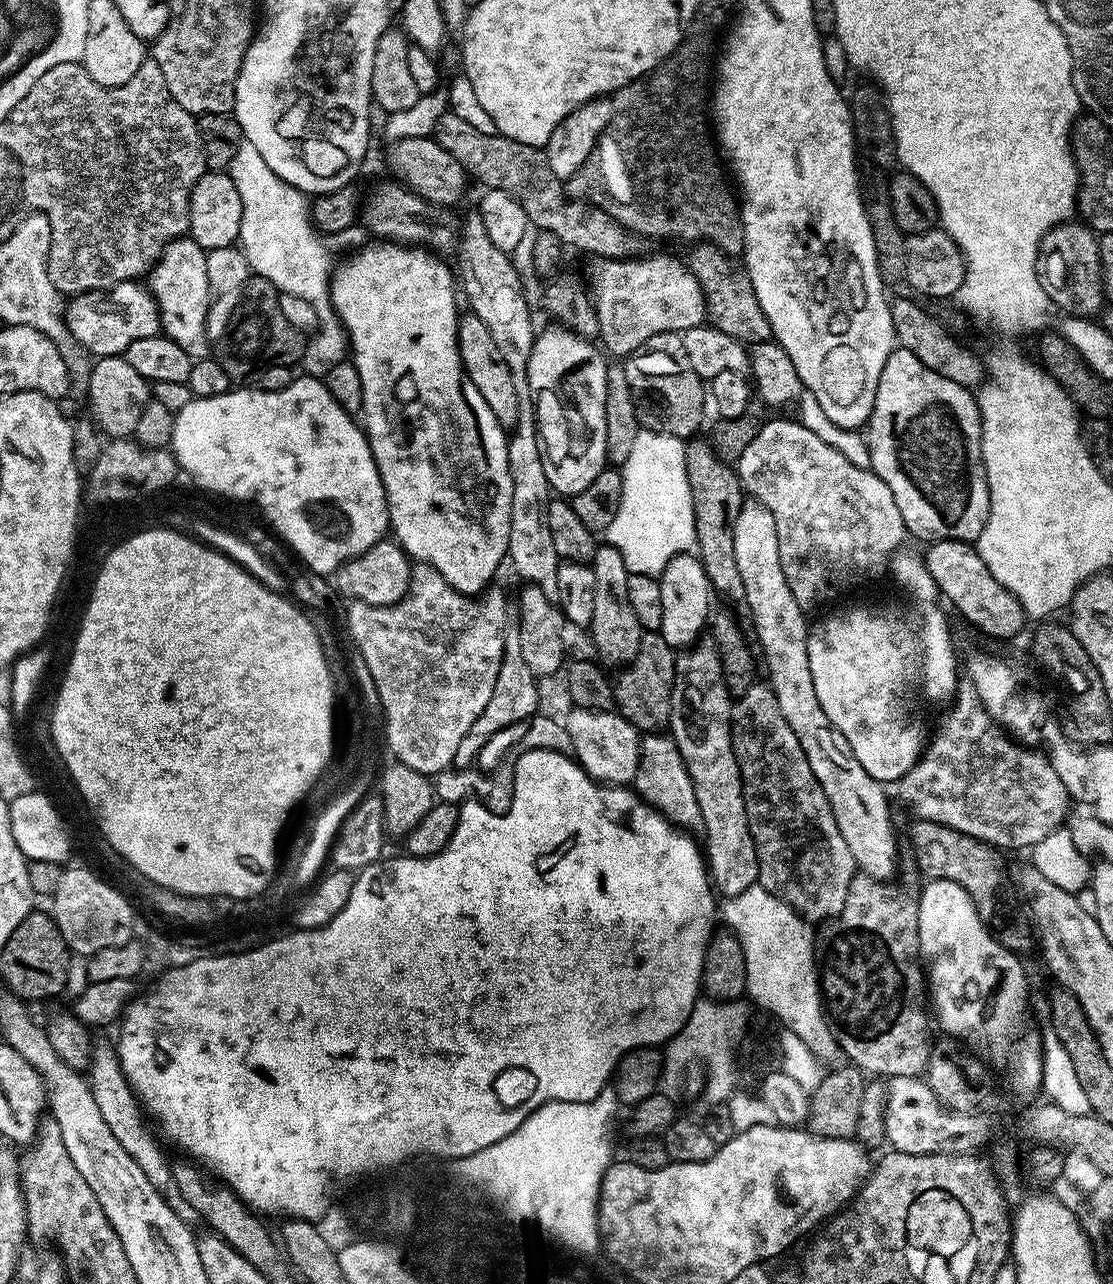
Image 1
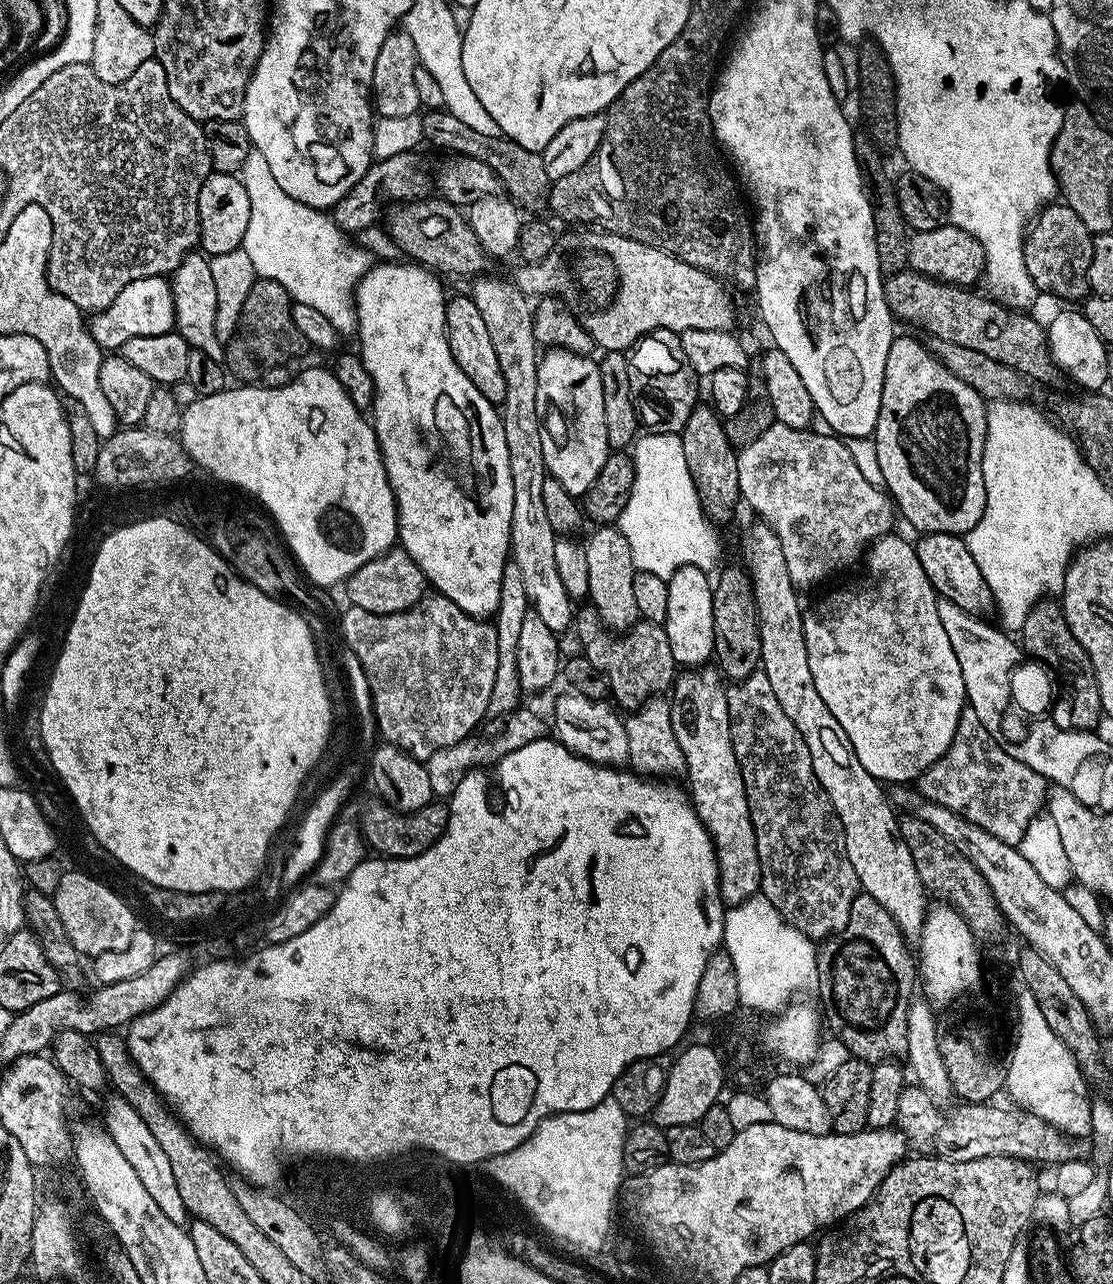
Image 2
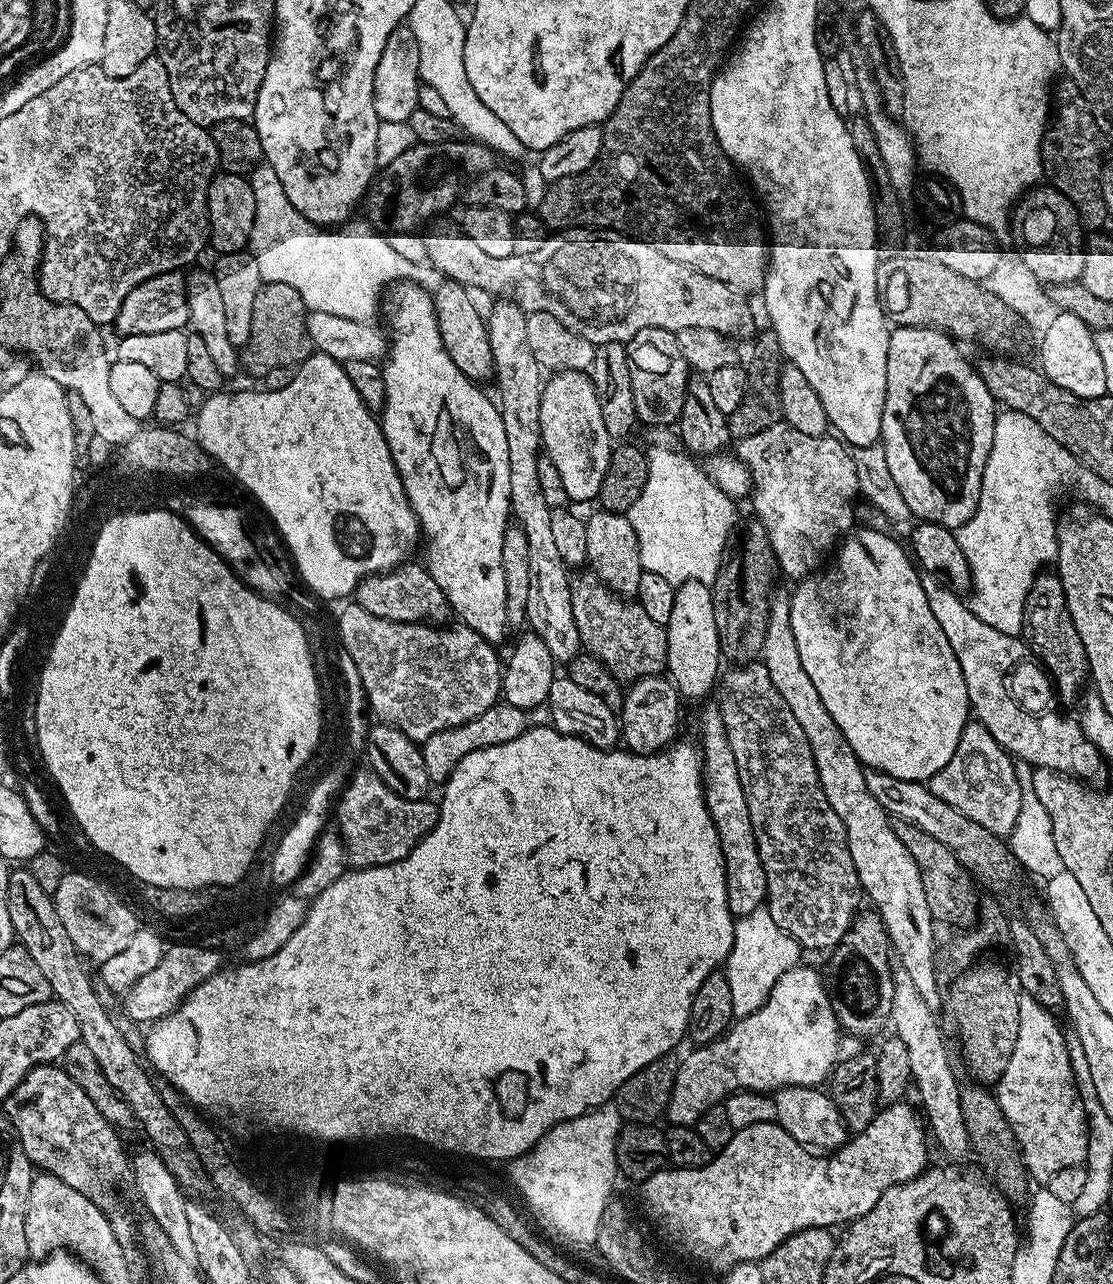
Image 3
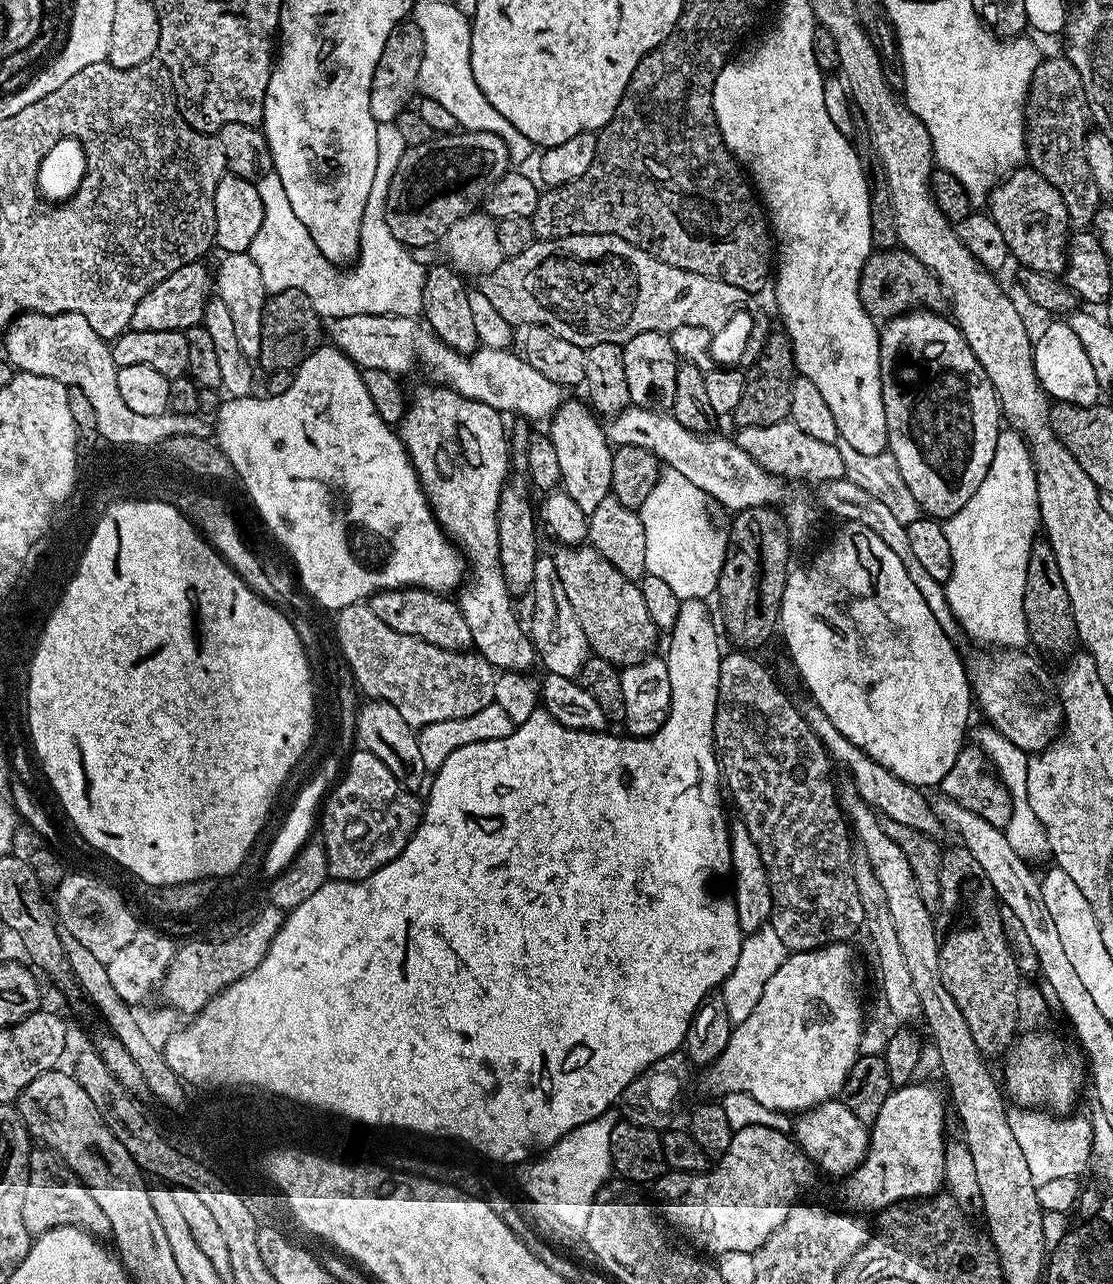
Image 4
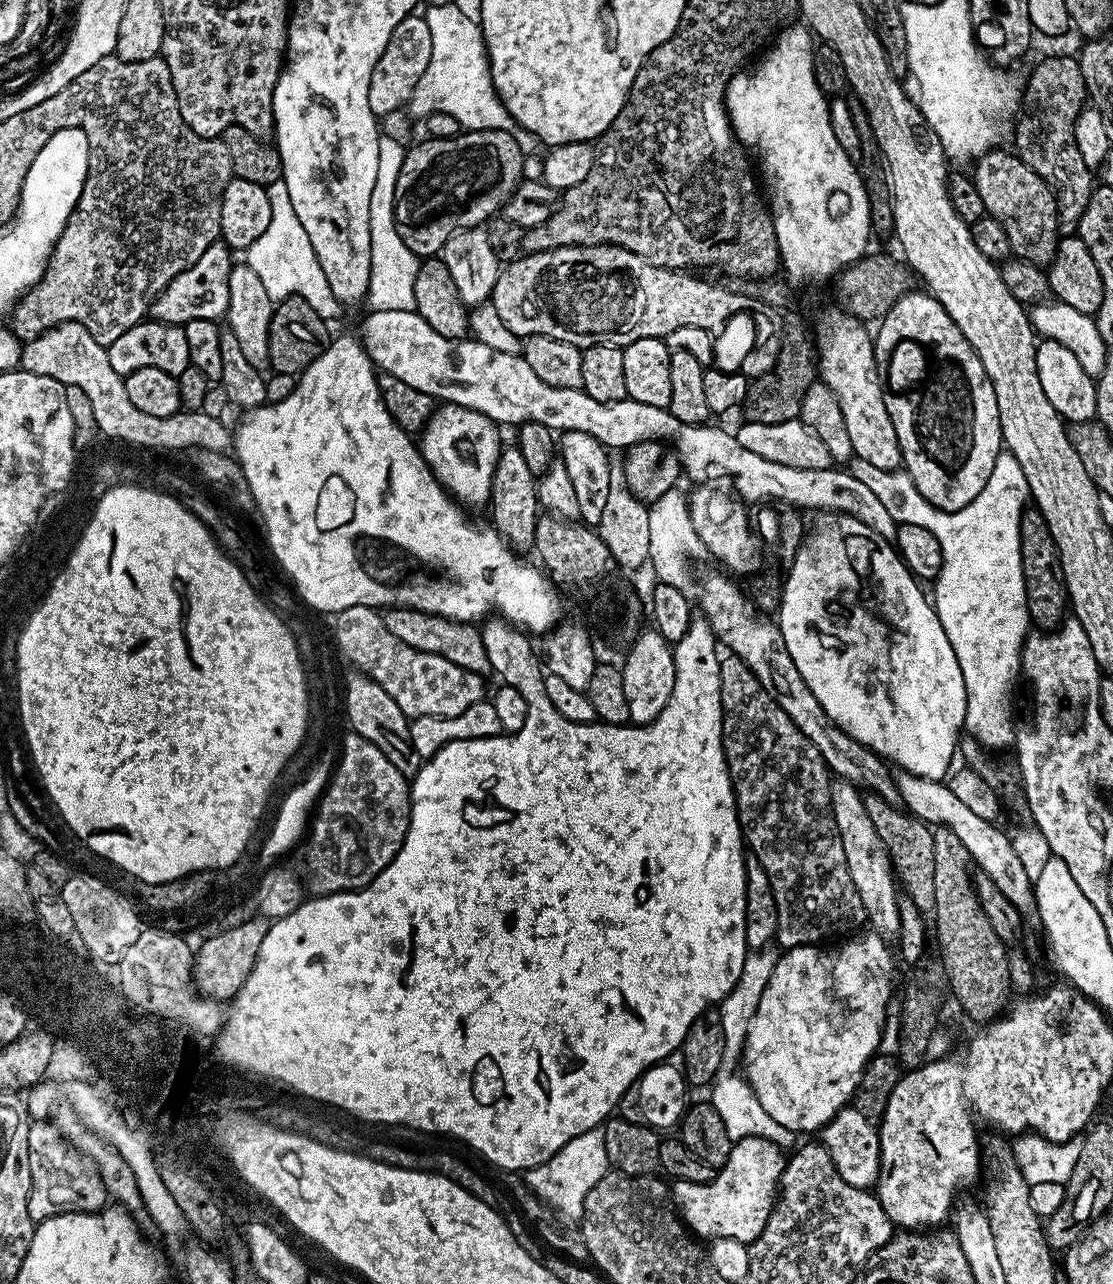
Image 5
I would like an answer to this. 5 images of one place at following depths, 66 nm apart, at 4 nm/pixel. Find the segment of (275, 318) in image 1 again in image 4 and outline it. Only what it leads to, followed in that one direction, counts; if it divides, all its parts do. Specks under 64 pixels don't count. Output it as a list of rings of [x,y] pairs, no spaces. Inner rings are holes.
[[[282,290],[273,292],[264,301],[264,321],[262,322],[262,346],[258,357],[261,369],[286,368],[295,370],[308,357],[309,352],[321,347],[326,332],[322,318],[314,310],[314,302],[302,294],[302,290]]]

